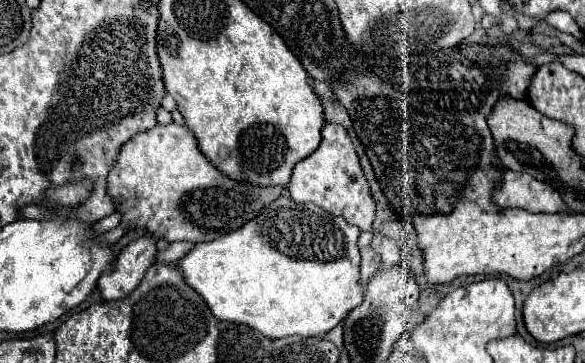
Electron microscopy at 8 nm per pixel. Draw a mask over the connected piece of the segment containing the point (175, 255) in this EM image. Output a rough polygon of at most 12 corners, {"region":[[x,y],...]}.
{"region":[[171,242],[157,254],[157,262],[177,262],[193,242]]}

